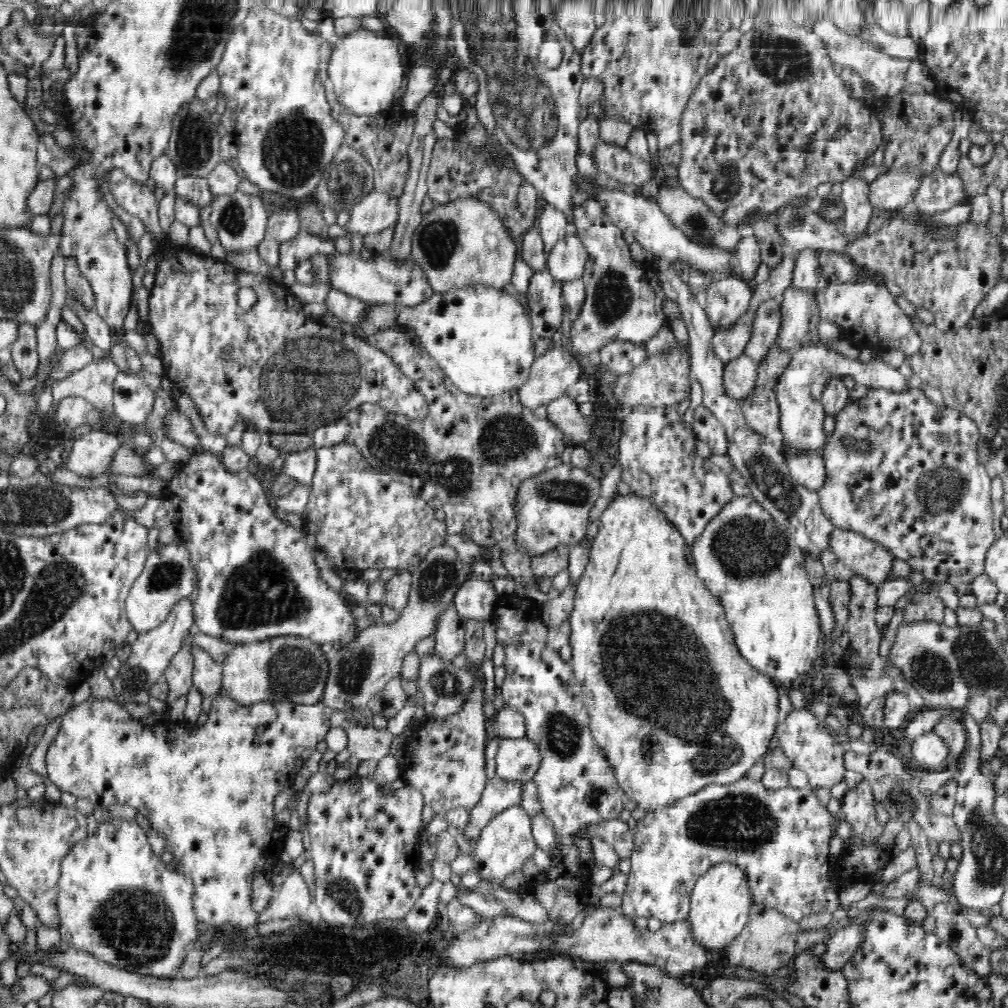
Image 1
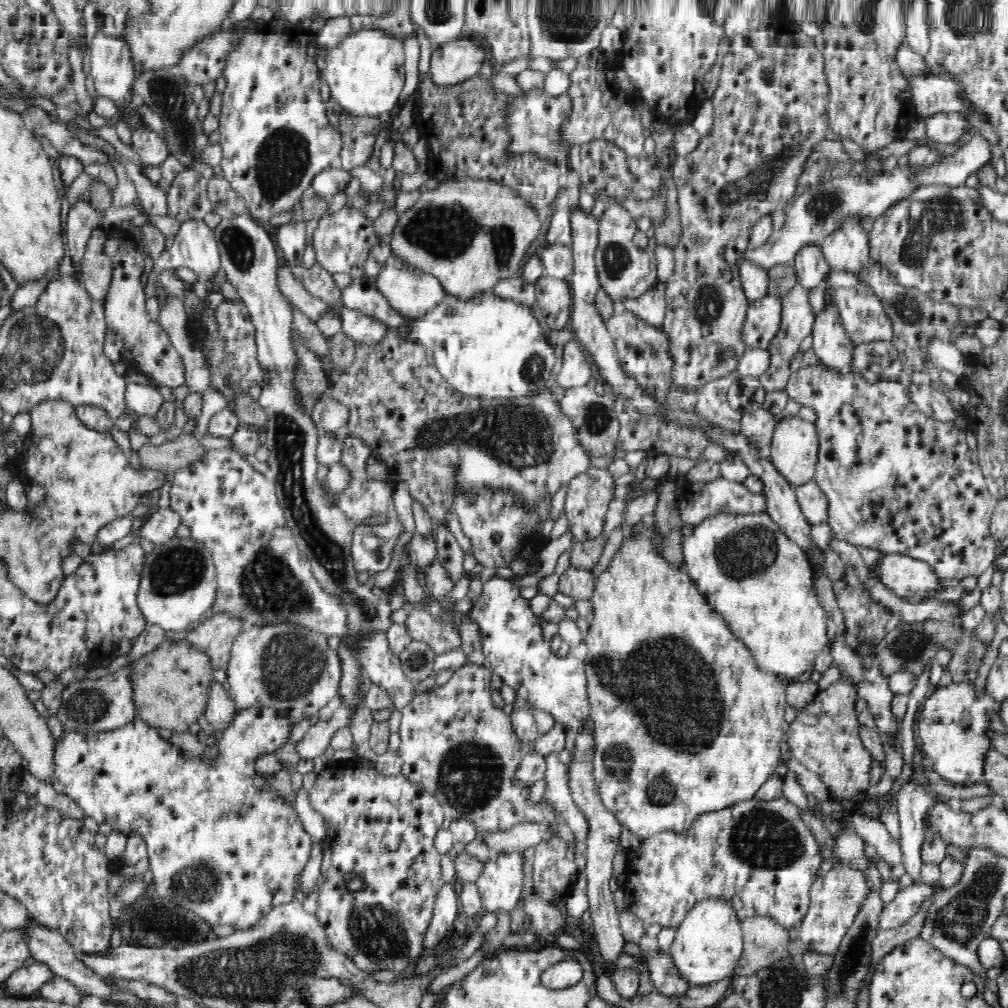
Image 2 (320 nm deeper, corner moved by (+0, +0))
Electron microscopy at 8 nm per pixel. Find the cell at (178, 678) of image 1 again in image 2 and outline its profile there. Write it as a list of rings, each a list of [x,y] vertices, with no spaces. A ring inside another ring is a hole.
[[[213,613],[209,619],[205,618],[200,624],[193,626],[188,630],[188,634],[183,640],[196,650],[202,652],[208,657],[211,668],[220,669],[226,668],[230,655],[230,649],[233,640],[242,632],[242,621],[237,621],[235,618],[228,618],[222,613]]]

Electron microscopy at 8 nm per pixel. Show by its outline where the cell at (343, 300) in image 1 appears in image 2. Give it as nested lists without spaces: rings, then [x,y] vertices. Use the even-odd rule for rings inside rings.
[[[346,305],[338,306],[341,331],[357,344],[376,343],[385,335],[387,326],[374,317],[352,310]]]

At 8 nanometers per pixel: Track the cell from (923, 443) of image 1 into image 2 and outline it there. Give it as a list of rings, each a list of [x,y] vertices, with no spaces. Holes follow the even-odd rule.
[[[805,366],[791,374],[785,388],[788,397],[798,402],[800,407],[809,407],[816,411],[815,422],[820,441],[818,462],[815,468],[814,480],[827,499],[827,523],[832,527],[833,534],[840,540],[845,540],[857,547],[878,550],[882,553],[903,554],[916,560],[927,562],[934,569],[938,579],[945,578],[950,581],[968,576],[980,576],[995,562],[998,552],[996,538],[990,530],[991,516],[995,509],[997,499],[990,494],[982,469],[979,465],[978,451],[972,450],[966,442],[965,432],[959,430],[953,423],[936,421],[928,417],[909,399],[908,392],[898,380],[879,380],[875,384],[869,384],[862,373],[838,372],[826,369],[824,366]]]

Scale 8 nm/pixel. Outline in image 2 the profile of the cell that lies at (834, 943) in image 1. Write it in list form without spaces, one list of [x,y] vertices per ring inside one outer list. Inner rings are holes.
[[[913,883],[911,886],[906,886],[904,890],[899,890],[894,900],[886,902],[884,908],[878,915],[878,931],[892,930],[900,928],[909,918],[912,918],[920,904],[930,898],[932,894],[937,894],[938,888],[924,885],[922,883]]]

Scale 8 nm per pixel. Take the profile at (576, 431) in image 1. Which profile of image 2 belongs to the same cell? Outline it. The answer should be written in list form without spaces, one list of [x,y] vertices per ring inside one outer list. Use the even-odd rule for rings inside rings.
[[[586,385],[568,388],[566,394],[564,394],[564,398],[558,402],[564,415],[570,420],[574,428],[578,444],[591,458],[615,454],[620,428],[615,404],[615,399],[609,392],[601,396],[594,389]]]

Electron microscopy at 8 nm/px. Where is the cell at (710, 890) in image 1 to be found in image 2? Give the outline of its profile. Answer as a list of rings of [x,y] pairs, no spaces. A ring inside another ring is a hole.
[[[701,899],[675,929],[670,954],[681,975],[694,985],[709,985],[733,976],[743,953],[743,932],[740,917],[730,900]]]

